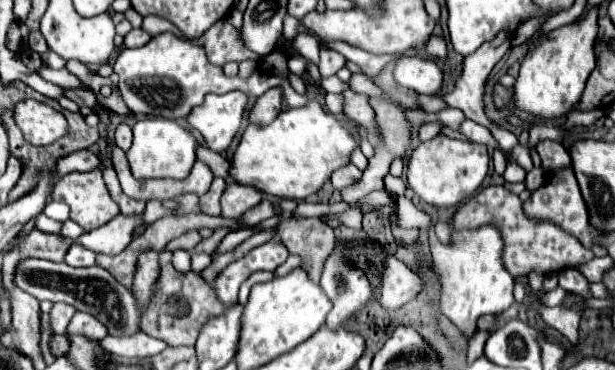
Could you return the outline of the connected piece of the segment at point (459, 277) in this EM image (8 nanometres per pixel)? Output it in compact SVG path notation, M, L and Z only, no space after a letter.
M405 196L397 197L399 226L412 229L415 224L426 224L434 271L440 279L442 293L440 293L440 311L460 329L460 333L472 339L478 333L476 321L482 315L500 315L514 303L514 279L502 265L502 237L492 227L480 227L476 231L452 231L452 245L443 246L435 236L434 227L428 214L417 209Z

